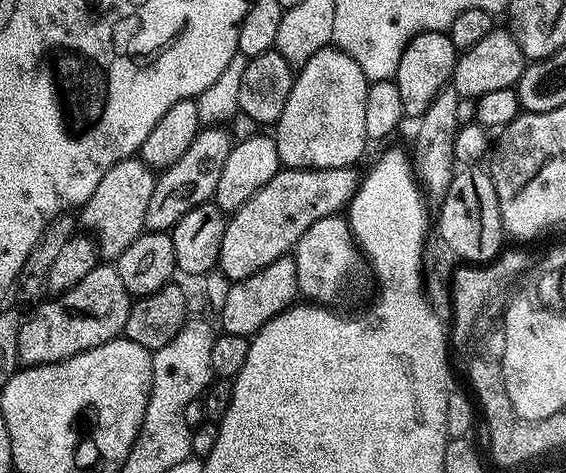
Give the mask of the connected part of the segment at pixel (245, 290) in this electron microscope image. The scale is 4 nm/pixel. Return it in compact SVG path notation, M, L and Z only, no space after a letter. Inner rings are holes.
M287 255L275 258L271 266L263 266L263 270L251 274L251 278L234 280L228 287L225 297L221 300L220 331L224 334L239 334L252 338L260 328L267 326L267 322L271 322L271 318L284 312L298 299L293 257Z

